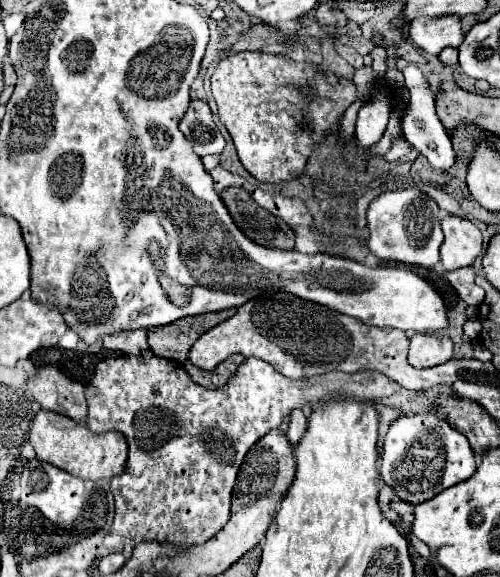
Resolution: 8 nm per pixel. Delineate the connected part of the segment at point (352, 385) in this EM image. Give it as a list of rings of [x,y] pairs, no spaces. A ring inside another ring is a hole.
[[[129,330],[129,332],[119,332],[119,334],[111,334],[111,336],[105,336],[101,340],[101,346],[105,350],[105,358],[101,362],[97,362],[95,370],[93,370],[93,376],[89,378],[89,384],[85,386],[85,394],[87,394],[87,404],[89,404],[89,416],[87,416],[87,428],[93,430],[93,432],[105,432],[105,430],[117,430],[125,436],[127,440],[127,446],[129,446],[129,458],[127,458],[127,466],[125,466],[125,474],[121,476],[115,476],[111,480],[111,492],[113,492],[113,498],[115,498],[115,522],[113,522],[113,528],[111,532],[107,534],[105,538],[105,544],[107,548],[111,550],[123,550],[127,546],[137,546],[139,542],[159,542],[159,544],[173,544],[175,548],[181,548],[181,550],[187,550],[187,548],[193,548],[193,546],[199,546],[203,542],[207,542],[207,538],[215,536],[229,520],[229,514],[231,514],[231,490],[235,486],[235,476],[237,476],[237,470],[245,458],[245,454],[249,452],[249,448],[259,440],[263,438],[269,430],[273,428],[279,428],[283,424],[283,420],[289,416],[289,412],[293,412],[295,408],[303,408],[305,404],[309,406],[317,406],[317,404],[323,404],[325,400],[329,398],[357,398],[357,400],[379,400],[379,398],[385,398],[385,396],[391,396],[395,390],[399,390],[399,384],[395,384],[391,378],[385,378],[383,374],[377,374],[377,372],[355,372],[355,374],[347,374],[347,372],[329,372],[329,374],[323,374],[323,376],[315,376],[315,378],[309,378],[309,380],[287,380],[285,376],[281,376],[275,368],[271,368],[271,364],[259,360],[259,358],[247,358],[237,374],[231,378],[231,382],[223,388],[217,388],[217,390],[207,390],[199,384],[195,384],[189,374],[185,372],[185,368],[173,360],[163,360],[163,358],[157,358],[149,346],[147,346],[147,330]]]

